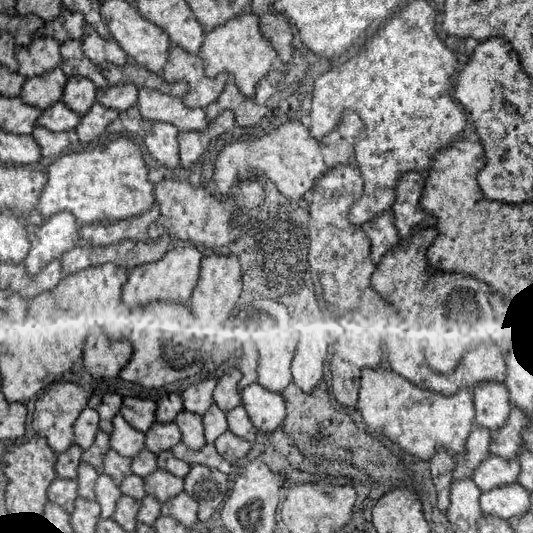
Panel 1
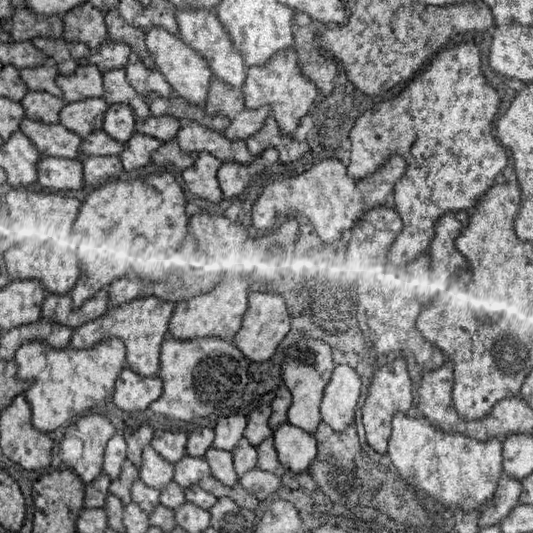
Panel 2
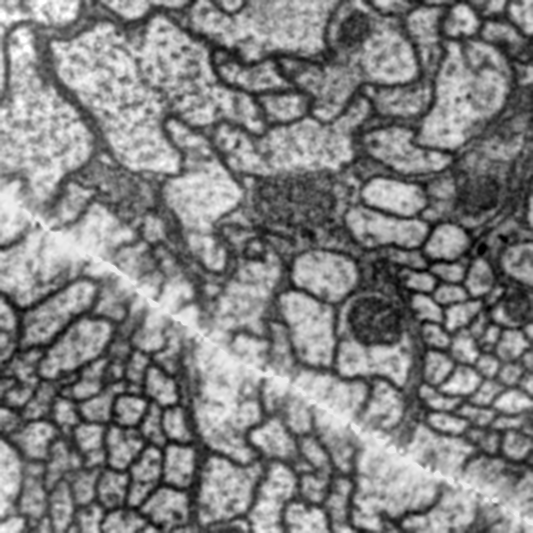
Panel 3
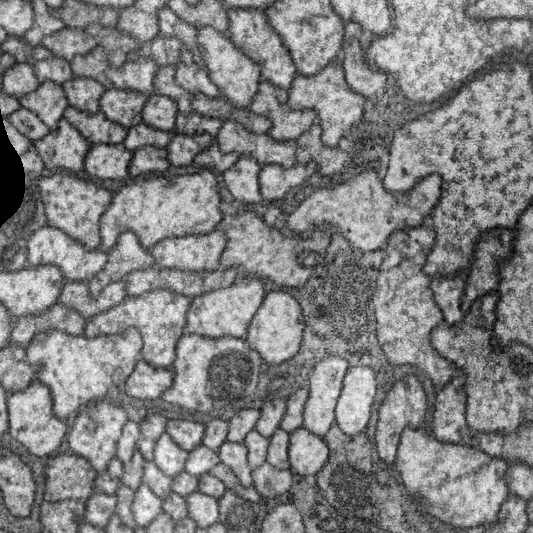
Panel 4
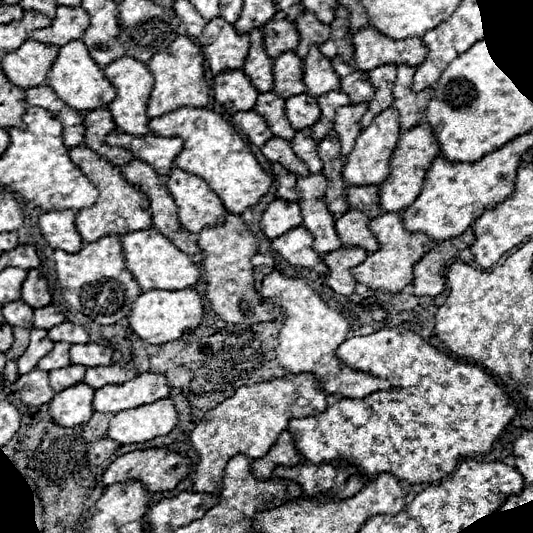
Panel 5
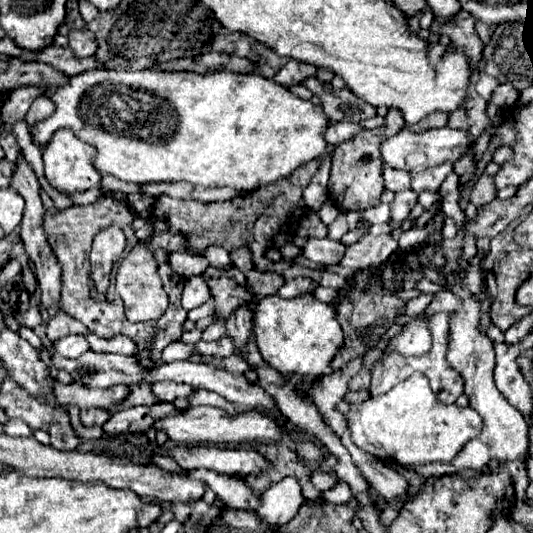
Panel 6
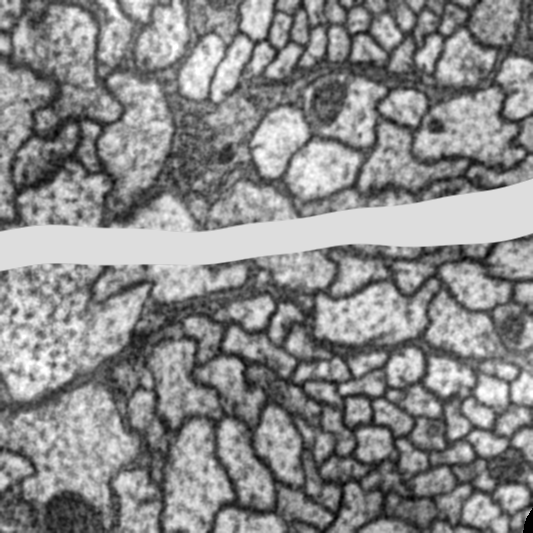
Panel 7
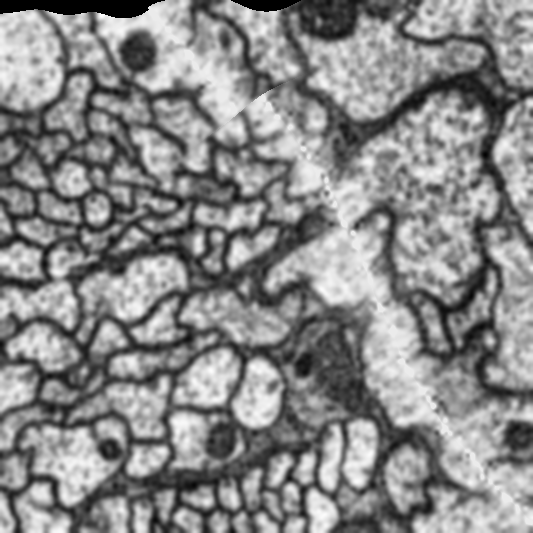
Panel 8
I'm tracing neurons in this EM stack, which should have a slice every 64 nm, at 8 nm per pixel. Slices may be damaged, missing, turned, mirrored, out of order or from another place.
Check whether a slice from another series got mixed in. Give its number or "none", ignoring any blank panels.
6

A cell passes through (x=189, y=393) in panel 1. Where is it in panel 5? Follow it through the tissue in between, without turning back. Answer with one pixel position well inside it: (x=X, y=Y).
(x=70, y=333)

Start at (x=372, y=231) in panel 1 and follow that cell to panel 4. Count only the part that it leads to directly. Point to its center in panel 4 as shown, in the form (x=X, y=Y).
(x=447, y=292)

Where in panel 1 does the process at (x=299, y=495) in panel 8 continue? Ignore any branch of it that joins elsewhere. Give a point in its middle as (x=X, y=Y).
(x=240, y=424)

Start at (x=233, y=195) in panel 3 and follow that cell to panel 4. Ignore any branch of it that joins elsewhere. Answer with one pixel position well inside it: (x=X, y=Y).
(x=361, y=208)

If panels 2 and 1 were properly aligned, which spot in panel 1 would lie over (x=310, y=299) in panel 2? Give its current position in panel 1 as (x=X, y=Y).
(x=263, y=266)

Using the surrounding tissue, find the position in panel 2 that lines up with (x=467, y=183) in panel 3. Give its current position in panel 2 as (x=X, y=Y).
(x=356, y=472)

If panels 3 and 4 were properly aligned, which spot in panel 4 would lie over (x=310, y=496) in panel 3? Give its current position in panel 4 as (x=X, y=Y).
(x=66, y=287)

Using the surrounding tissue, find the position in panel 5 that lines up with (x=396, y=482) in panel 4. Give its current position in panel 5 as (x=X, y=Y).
(x=95, y=494)

